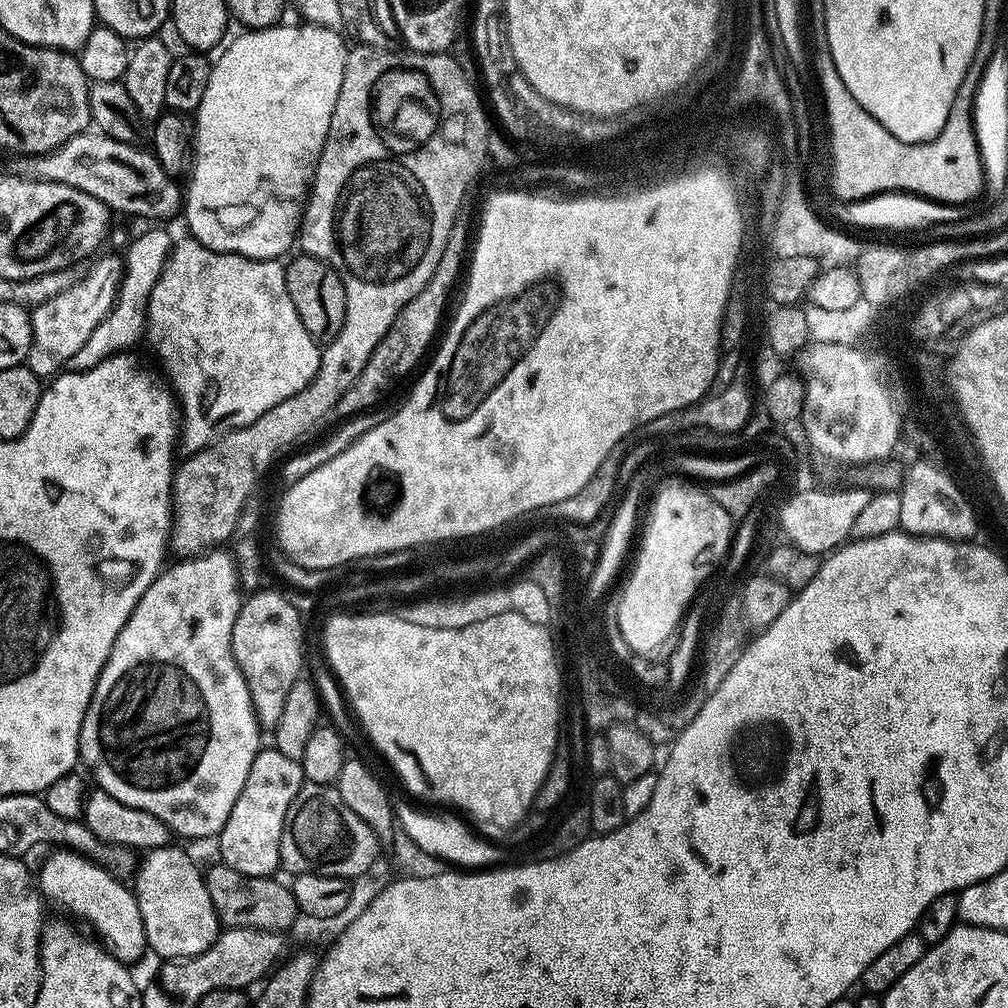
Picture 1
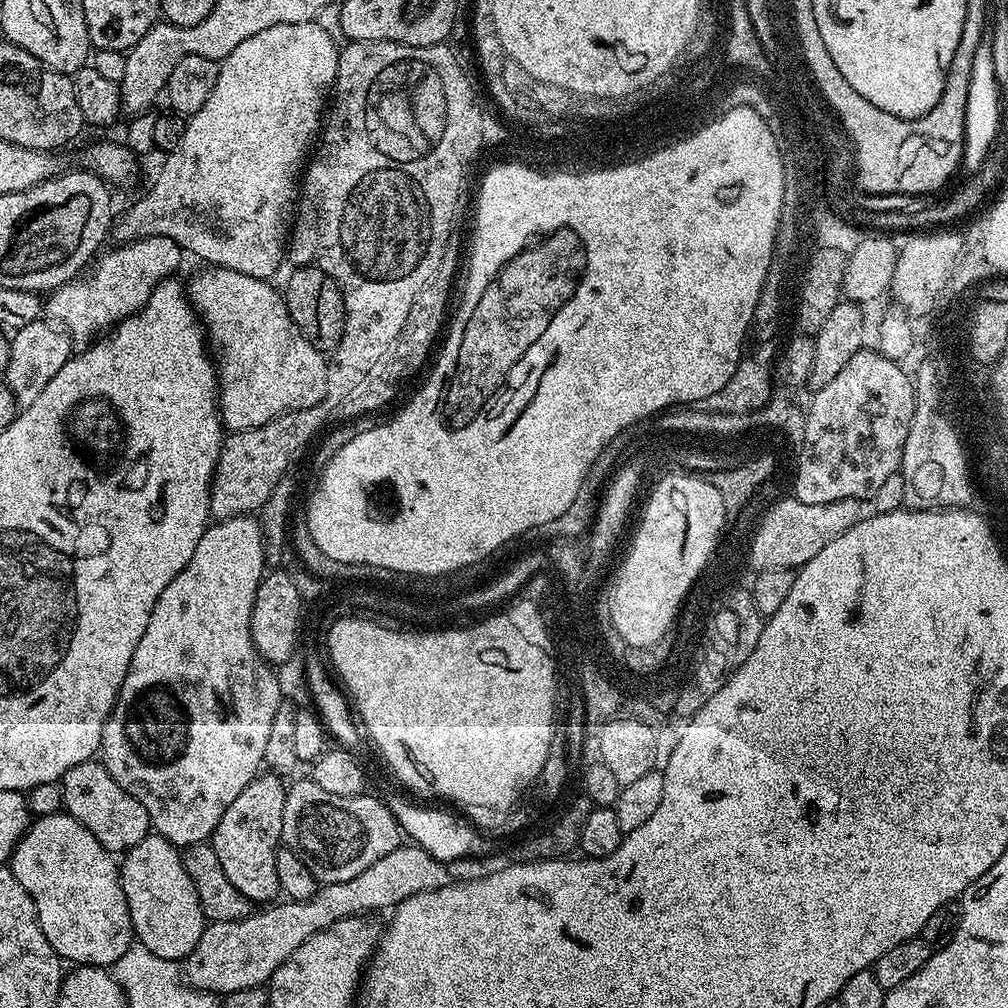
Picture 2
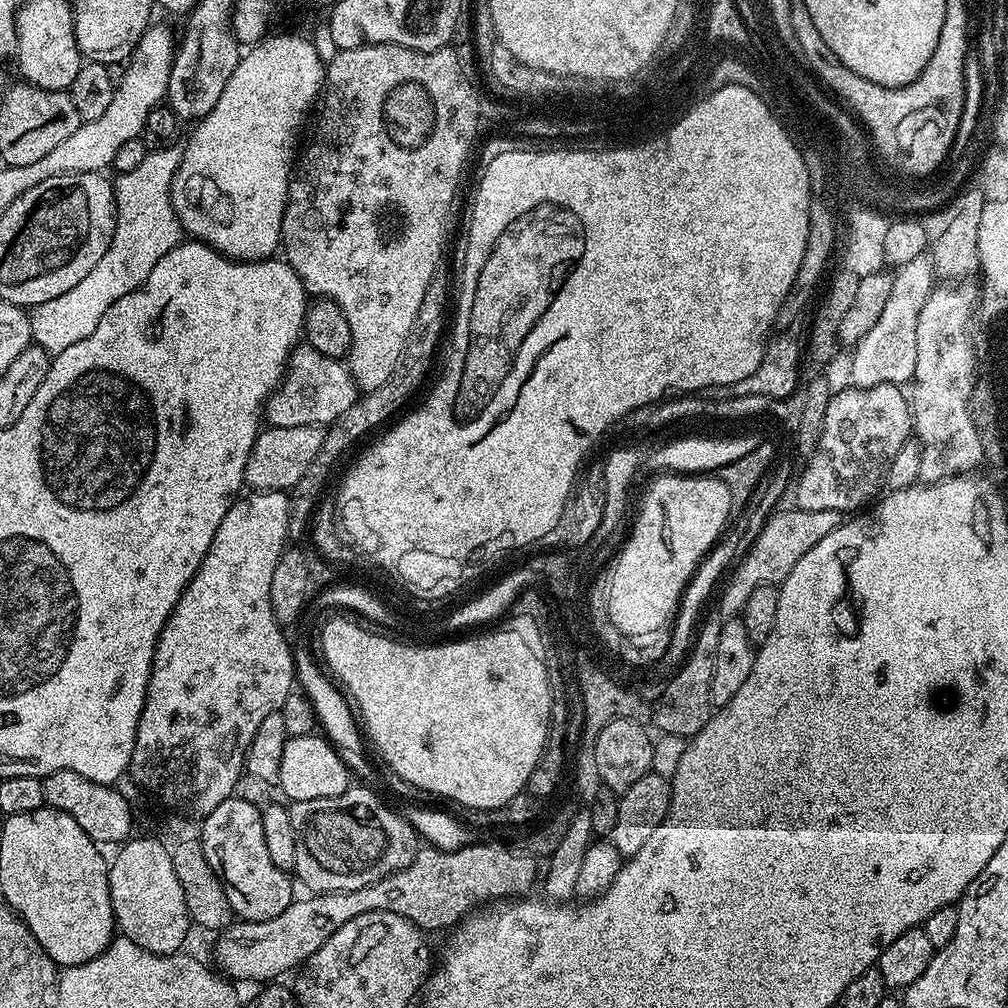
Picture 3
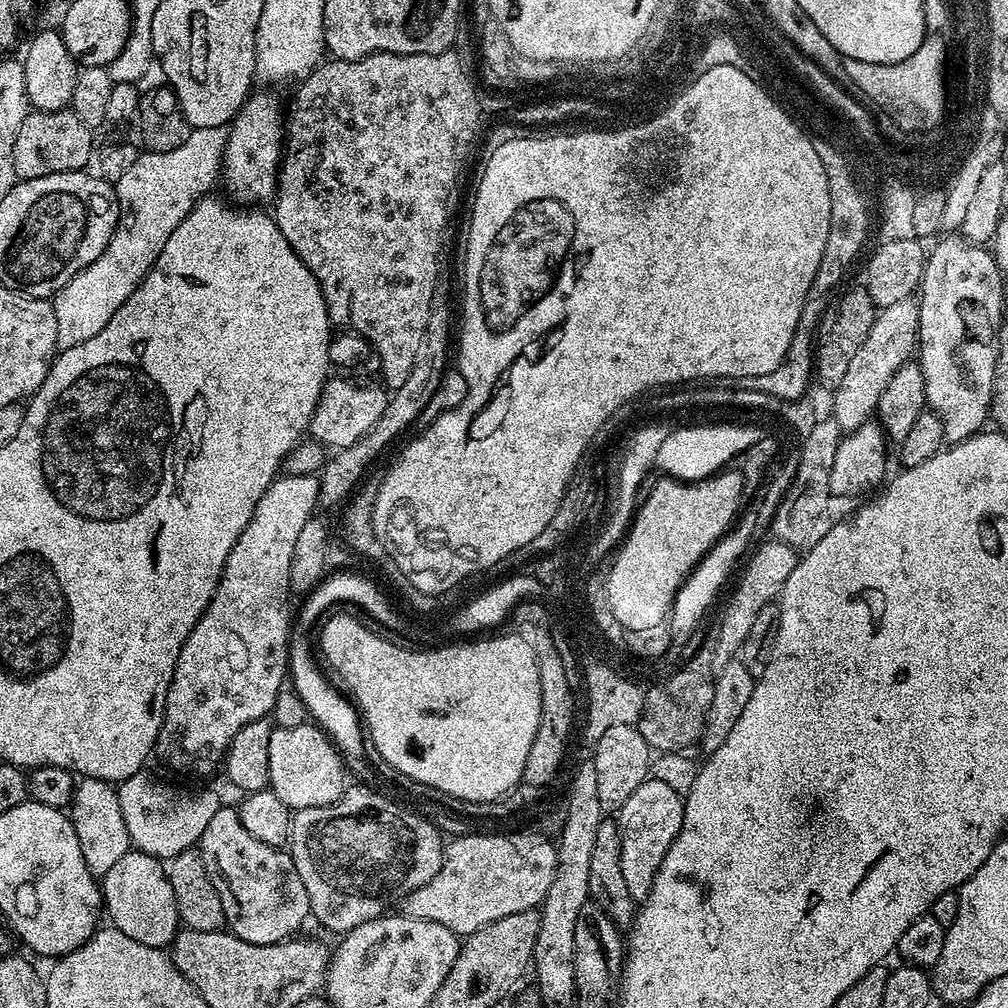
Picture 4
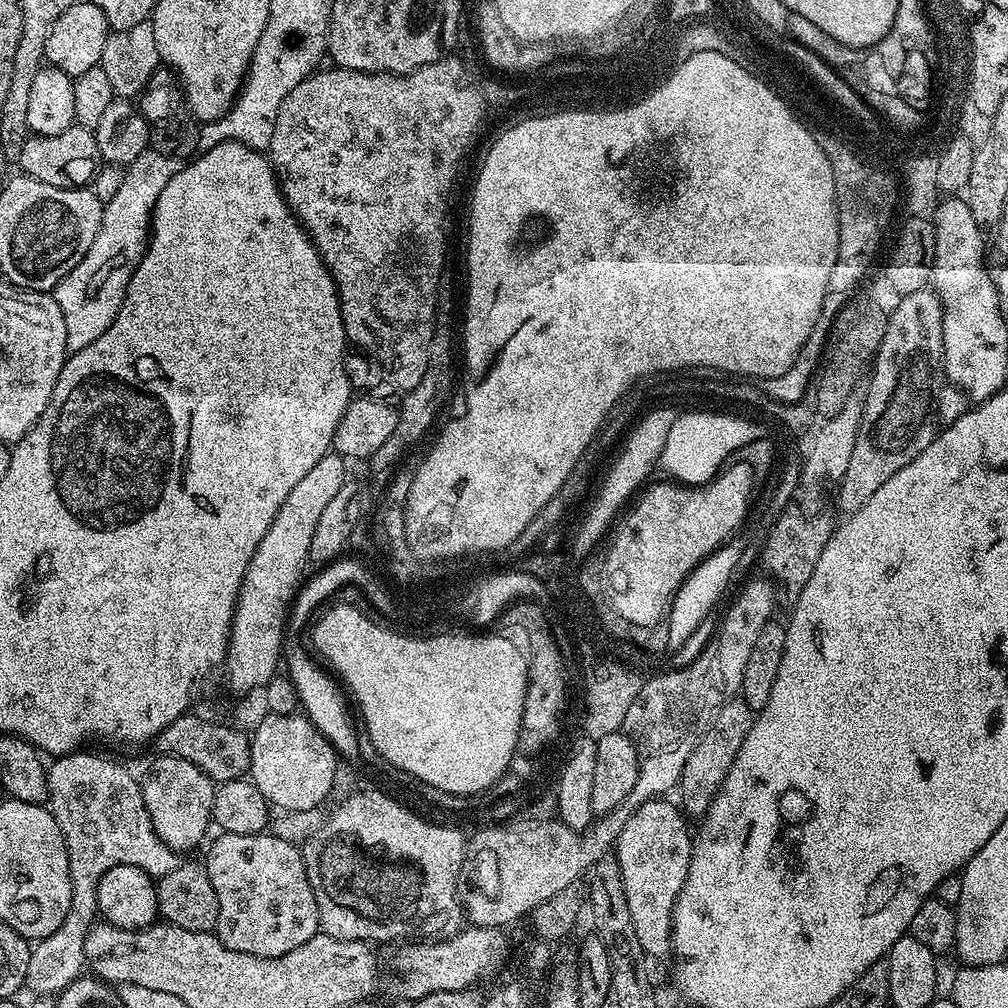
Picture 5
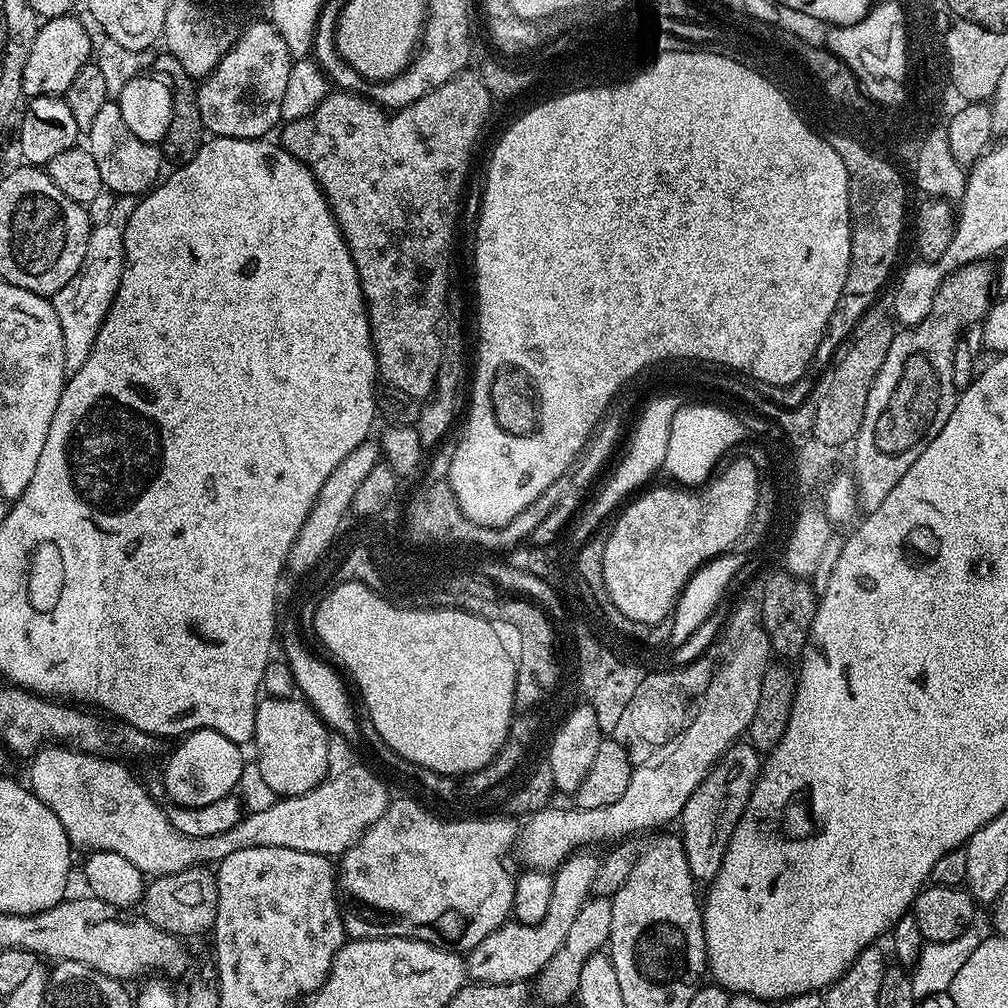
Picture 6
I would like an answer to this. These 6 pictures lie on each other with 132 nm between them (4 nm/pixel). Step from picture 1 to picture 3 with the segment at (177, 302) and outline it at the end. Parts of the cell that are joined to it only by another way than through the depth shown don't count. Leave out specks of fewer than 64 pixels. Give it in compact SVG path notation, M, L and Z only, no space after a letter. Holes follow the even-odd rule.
M304 342L292 349L284 378L268 397L266 420L274 428L311 424L329 426L339 422L357 399L358 385L347 367L340 360L318 354L318 350Z

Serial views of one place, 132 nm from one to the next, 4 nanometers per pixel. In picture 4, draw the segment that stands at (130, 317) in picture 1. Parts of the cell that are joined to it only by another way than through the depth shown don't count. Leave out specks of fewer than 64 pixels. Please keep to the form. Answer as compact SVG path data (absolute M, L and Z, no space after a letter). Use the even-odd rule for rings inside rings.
M227 127L194 128L186 142L176 150L165 153L141 151L137 161L130 166L130 170L114 183L116 198L120 201L120 217L106 250L102 250L102 254L98 254L98 258L94 258L90 266L74 274L74 278L70 278L70 282L66 282L66 286L62 286L62 290L51 297L50 303L58 324L57 349L78 346L78 342L87 342L89 338L94 338L94 334L98 334L98 330L102 330L106 322L110 322L110 318L118 314L118 306L122 306L122 302L126 302L126 298L134 294L134 290L144 281L144 277L152 271L158 254L162 254L162 246L166 246L170 234L178 230L182 218L190 214L197 200L213 191L212 183L215 180L217 183L222 172L224 147L227 141Z

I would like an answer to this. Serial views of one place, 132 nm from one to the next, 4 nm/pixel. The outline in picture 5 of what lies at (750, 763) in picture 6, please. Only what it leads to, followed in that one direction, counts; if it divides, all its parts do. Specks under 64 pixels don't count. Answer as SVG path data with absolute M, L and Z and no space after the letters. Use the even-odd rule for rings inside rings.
M728 698L724 705L716 712L708 733L695 745L691 745L686 766L682 766L682 774L678 785L680 800L678 804L689 817L703 818L714 798L720 793L722 782L738 754L742 750L742 742L746 734L750 734L754 713L752 707L742 698Z

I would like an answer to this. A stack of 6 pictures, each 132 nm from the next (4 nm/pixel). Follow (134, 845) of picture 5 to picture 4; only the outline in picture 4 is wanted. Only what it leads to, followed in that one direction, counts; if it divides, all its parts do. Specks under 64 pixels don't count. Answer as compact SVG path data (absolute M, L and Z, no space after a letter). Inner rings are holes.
M81 779L75 785L70 805L70 819L74 834L78 834L78 846L82 846L82 858L93 876L102 878L130 850L126 822L122 822L122 806L118 806L116 788L106 780Z

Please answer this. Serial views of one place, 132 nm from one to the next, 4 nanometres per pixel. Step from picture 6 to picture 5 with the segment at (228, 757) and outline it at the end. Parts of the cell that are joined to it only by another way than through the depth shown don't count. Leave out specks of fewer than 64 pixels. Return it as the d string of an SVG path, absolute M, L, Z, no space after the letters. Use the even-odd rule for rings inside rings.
M163 754L155 758L157 760L140 780L142 798L158 838L162 838L162 842L166 842L166 846L170 846L176 853L182 854L184 850L205 843L208 824L210 828L213 823L212 807L217 785L198 766L194 766L194 762L186 762L186 758Z

